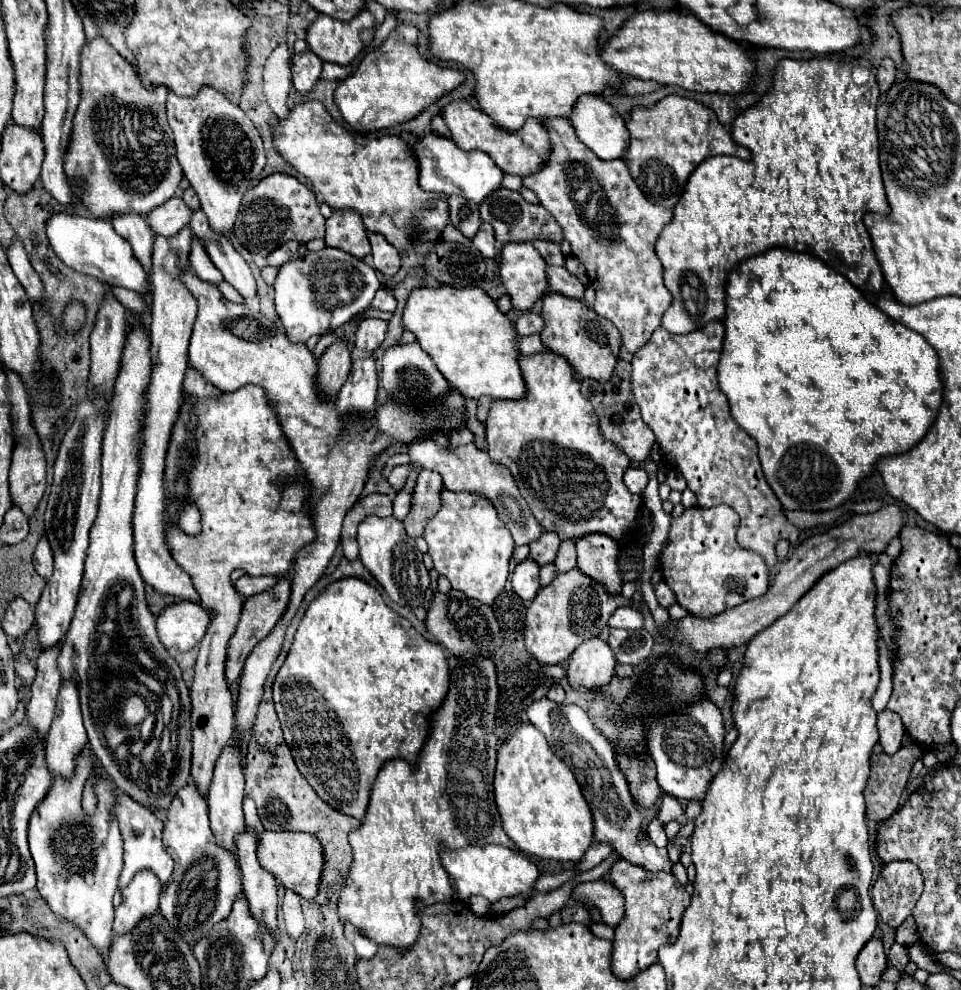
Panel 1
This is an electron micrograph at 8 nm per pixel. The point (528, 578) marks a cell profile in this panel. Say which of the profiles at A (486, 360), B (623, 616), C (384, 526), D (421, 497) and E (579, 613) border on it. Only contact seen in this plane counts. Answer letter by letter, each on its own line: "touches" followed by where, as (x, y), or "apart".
A: apart
B: apart
C: apart
D: apart
E: touches (535, 595)

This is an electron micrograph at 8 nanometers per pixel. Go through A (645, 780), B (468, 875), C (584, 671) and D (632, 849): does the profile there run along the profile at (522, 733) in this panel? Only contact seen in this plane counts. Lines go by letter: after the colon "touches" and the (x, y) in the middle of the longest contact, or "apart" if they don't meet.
A: apart
B: touches (523, 853)
C: apart
D: touches (571, 771)

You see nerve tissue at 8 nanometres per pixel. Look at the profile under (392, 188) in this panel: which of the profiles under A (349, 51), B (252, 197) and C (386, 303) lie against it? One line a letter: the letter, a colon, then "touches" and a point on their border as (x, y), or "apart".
A: apart
B: touches (310, 187)
C: apart

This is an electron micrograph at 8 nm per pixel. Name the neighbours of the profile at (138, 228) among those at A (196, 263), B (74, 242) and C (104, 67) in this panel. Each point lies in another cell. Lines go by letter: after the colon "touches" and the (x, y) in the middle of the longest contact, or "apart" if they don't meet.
A: apart
B: touches (131, 247)
C: touches (128, 212)

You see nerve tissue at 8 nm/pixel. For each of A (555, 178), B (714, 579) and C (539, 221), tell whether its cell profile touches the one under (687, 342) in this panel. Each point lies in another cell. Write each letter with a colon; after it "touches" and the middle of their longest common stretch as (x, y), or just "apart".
A: touches (647, 340)
B: touches (737, 530)
C: apart

